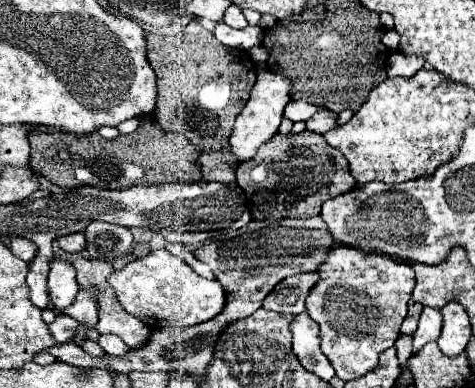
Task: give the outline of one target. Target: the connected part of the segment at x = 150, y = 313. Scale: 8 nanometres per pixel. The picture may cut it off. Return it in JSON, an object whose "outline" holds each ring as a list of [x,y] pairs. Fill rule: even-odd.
{"outline":[[[165,249],[151,251],[147,257],[115,269],[107,281],[115,289],[117,301],[123,305],[123,309],[147,323],[147,327],[153,331],[161,327],[191,327],[209,321],[227,305],[227,293],[217,279],[209,281],[199,277],[185,261],[177,259]]]}

